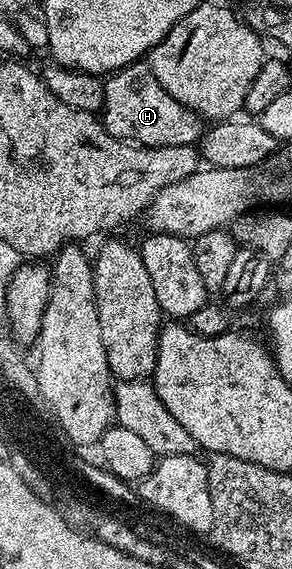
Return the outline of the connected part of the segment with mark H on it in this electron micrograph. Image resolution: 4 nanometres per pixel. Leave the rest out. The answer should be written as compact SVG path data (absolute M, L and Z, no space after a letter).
M146 63L126 65L104 80L105 103L101 110L104 127L119 141L130 141L147 149L195 145L205 132L204 118L177 103L153 75Z

